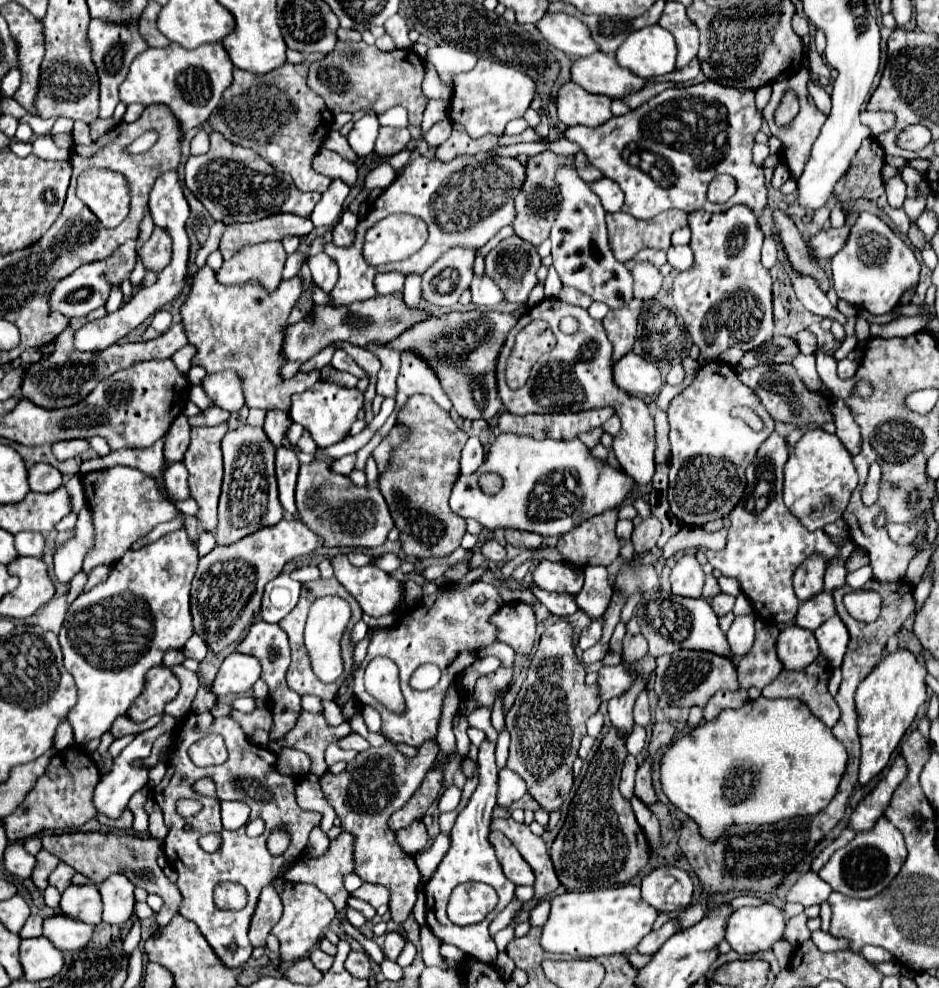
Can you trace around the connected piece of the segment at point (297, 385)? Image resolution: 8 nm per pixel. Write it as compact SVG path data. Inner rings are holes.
M203 266L195 274L195 278L191 282L191 294L181 308L187 338L193 346L197 346L197 356L193 358L193 364L203 366L209 374L229 370L229 368L237 370L239 376L243 378L243 392L245 392L247 406L261 408L261 410L285 410L287 412L291 394L303 392L319 380L319 370L313 370L308 374L300 372L289 380L285 380L281 376L281 368L285 364L285 358L281 354L283 338L285 338L283 326L285 326L293 306L297 304L299 296L301 296L301 280L299 278L283 280L277 292L267 294L259 284L253 284L253 282L239 284L239 286L223 286L217 282L215 272L209 266Z

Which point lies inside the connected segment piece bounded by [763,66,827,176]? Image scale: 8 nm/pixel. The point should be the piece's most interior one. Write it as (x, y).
(798, 137)

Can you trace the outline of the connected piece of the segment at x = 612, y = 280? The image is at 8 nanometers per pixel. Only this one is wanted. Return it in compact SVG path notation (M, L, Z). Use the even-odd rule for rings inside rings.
M559 166L555 174L555 184L561 192L559 212L551 228L553 242L553 268L557 270L563 286L577 288L589 294L593 300L607 304L609 308L625 306L633 296L633 278L625 264L617 262L607 244L605 210L599 198L591 192L589 184L583 182L573 166Z

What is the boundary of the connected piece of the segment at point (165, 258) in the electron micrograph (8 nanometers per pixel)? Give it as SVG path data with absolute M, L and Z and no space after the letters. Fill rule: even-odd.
M157 228L153 230L153 236L143 244L139 250L141 262L147 272L161 272L171 262L171 238L165 230Z

